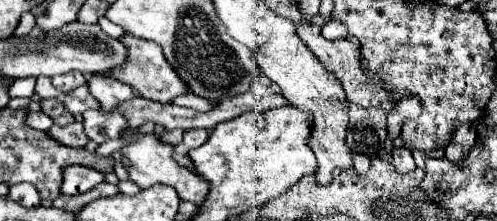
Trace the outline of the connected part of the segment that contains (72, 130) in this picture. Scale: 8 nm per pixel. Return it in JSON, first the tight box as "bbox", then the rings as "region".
{"bbox":[49,121,87,147],"region":[[[73,121],[71,125],[65,125],[65,127],[59,127],[59,125],[53,125],[49,129],[49,135],[53,139],[57,139],[61,145],[67,145],[67,147],[81,147],[81,145],[87,145],[87,137],[83,133],[83,123],[77,123]]]}

